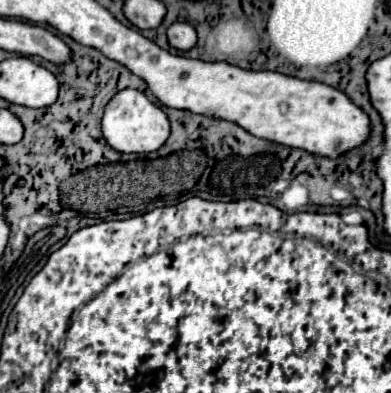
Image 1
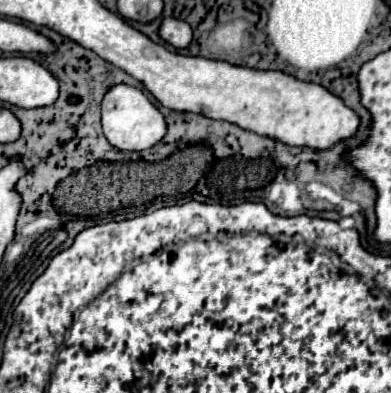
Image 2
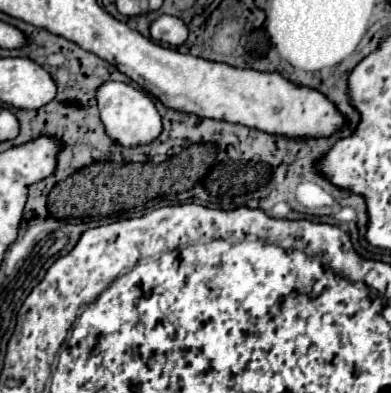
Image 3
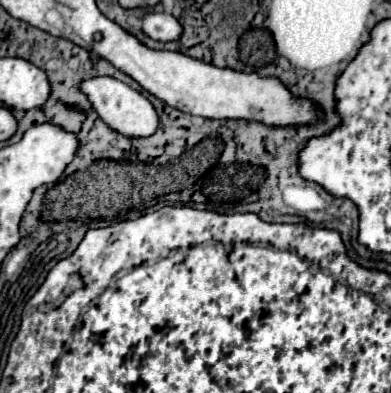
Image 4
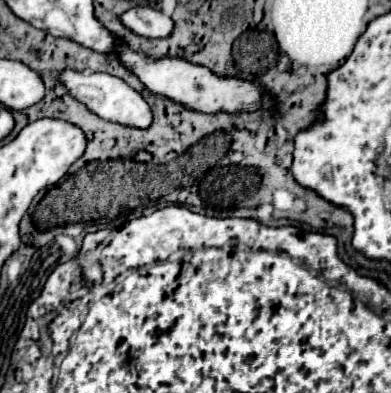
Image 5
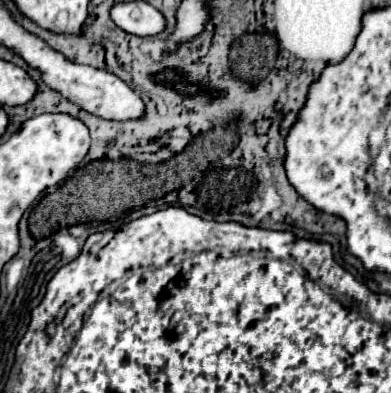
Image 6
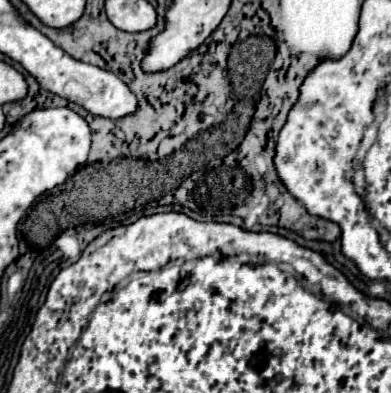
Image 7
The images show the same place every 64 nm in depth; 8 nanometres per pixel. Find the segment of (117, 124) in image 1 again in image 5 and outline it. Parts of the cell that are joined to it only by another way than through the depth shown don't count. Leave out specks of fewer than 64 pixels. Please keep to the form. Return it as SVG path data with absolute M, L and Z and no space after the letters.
M74 70L60 72L60 80L68 86L70 94L76 100L86 104L100 118L104 118L108 122L122 124L122 126L130 126L130 128L140 128L140 130L150 128L150 124L152 124L152 110L150 110L148 102L136 90L132 90L124 80L120 80L116 76L110 76L110 74L104 74L104 72L84 74L84 72L74 72Z

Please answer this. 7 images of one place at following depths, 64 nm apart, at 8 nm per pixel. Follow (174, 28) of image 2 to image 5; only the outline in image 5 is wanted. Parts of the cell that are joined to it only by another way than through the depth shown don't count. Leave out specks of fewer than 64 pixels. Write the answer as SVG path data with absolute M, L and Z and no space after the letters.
M138 6L120 16L124 26L128 26L132 32L146 36L146 38L168 38L174 32L174 22L170 16L164 16L162 12L150 8L150 6Z

